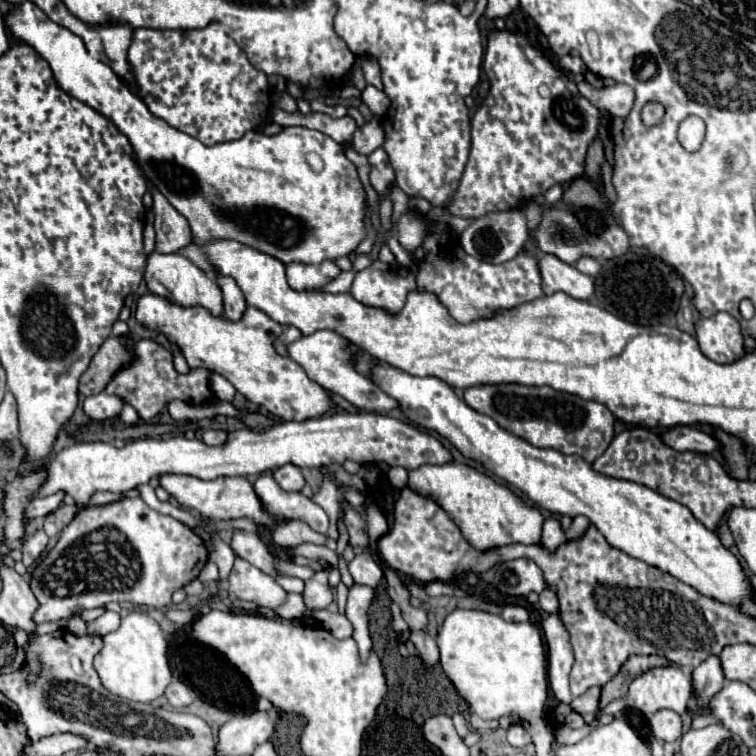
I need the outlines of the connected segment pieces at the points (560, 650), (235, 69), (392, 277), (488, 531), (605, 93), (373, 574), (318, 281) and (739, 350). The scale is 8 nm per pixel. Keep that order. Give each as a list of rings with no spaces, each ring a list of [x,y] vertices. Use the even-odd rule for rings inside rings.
[[[549,614],[541,626],[549,652],[549,688],[559,702],[571,704],[573,696],[569,692],[569,672],[573,666],[573,650],[569,642],[569,632],[565,630],[557,614]]]
[[[213,22],[203,30],[153,30],[139,28],[133,34],[129,48],[129,64],[135,72],[135,92],[147,108],[163,118],[169,126],[195,136],[205,146],[215,146],[221,142],[237,140],[247,130],[255,130],[261,124],[269,122],[271,86],[267,74],[249,64],[245,52],[229,38],[221,24]]]
[[[375,260],[357,272],[349,294],[363,304],[397,312],[403,308],[407,292],[415,288],[415,274],[411,270]]]
[[[443,464],[443,466],[421,466],[409,472],[411,490],[435,498],[451,520],[459,526],[465,540],[477,548],[487,550],[505,544],[537,544],[541,540],[543,516],[535,506],[527,506],[507,486],[495,482],[491,476],[465,466],[465,464]]]
[[[583,80],[577,86],[579,86],[579,92],[589,102],[593,102],[601,110],[609,112],[613,118],[625,118],[631,112],[631,106],[633,106],[633,100],[635,100],[635,92],[627,84],[615,84],[611,88],[595,88],[587,80]]]
[[[369,552],[357,554],[353,558],[353,562],[349,562],[349,572],[353,576],[353,580],[357,584],[365,584],[365,586],[377,586],[383,578],[383,570],[379,568],[379,564],[371,558]]]
[[[321,262],[321,264],[287,264],[287,282],[295,290],[311,290],[323,288],[333,278],[341,274],[341,268],[335,262]]]
[[[727,312],[701,318],[695,324],[695,330],[701,352],[713,362],[737,362],[737,358],[745,354],[745,336],[741,334],[741,326]]]

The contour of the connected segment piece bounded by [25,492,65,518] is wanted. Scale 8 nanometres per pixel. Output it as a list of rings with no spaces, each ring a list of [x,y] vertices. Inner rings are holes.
[[[57,492],[57,494],[45,496],[45,498],[35,498],[35,500],[31,500],[31,502],[27,504],[27,508],[25,508],[27,518],[39,518],[39,516],[47,516],[49,512],[57,510],[57,508],[61,506],[61,502],[63,502],[63,496],[65,496],[65,494]]]

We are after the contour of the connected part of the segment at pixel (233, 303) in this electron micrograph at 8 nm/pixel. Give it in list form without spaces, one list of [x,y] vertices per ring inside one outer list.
[[[215,276],[215,278],[217,278],[217,284],[219,284],[221,290],[223,290],[223,304],[225,304],[223,316],[229,318],[231,322],[241,320],[243,312],[247,310],[243,292],[241,292],[239,286],[235,284],[235,280],[231,280],[231,278],[221,278],[221,276]]]

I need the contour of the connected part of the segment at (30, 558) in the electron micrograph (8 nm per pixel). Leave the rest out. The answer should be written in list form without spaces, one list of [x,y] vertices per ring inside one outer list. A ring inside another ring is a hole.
[[[43,530],[25,538],[25,542],[21,546],[21,552],[23,552],[23,564],[27,568],[31,568],[35,564],[35,560],[43,554],[43,550],[47,548],[47,542],[49,542],[49,536]]]

